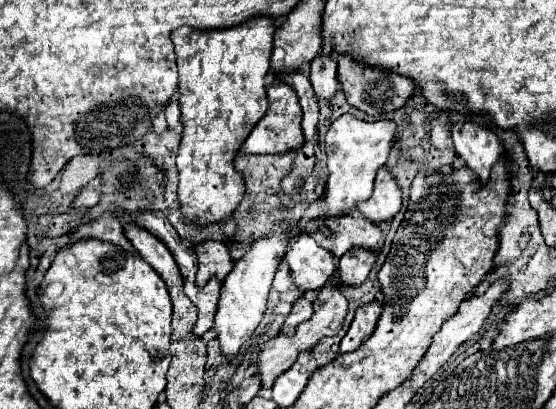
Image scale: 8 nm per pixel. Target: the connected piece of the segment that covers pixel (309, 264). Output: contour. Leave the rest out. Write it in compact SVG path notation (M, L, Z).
M299 236L295 238L283 260L289 264L293 284L303 290L321 290L325 282L337 272L335 258L331 252L319 248L313 236Z

